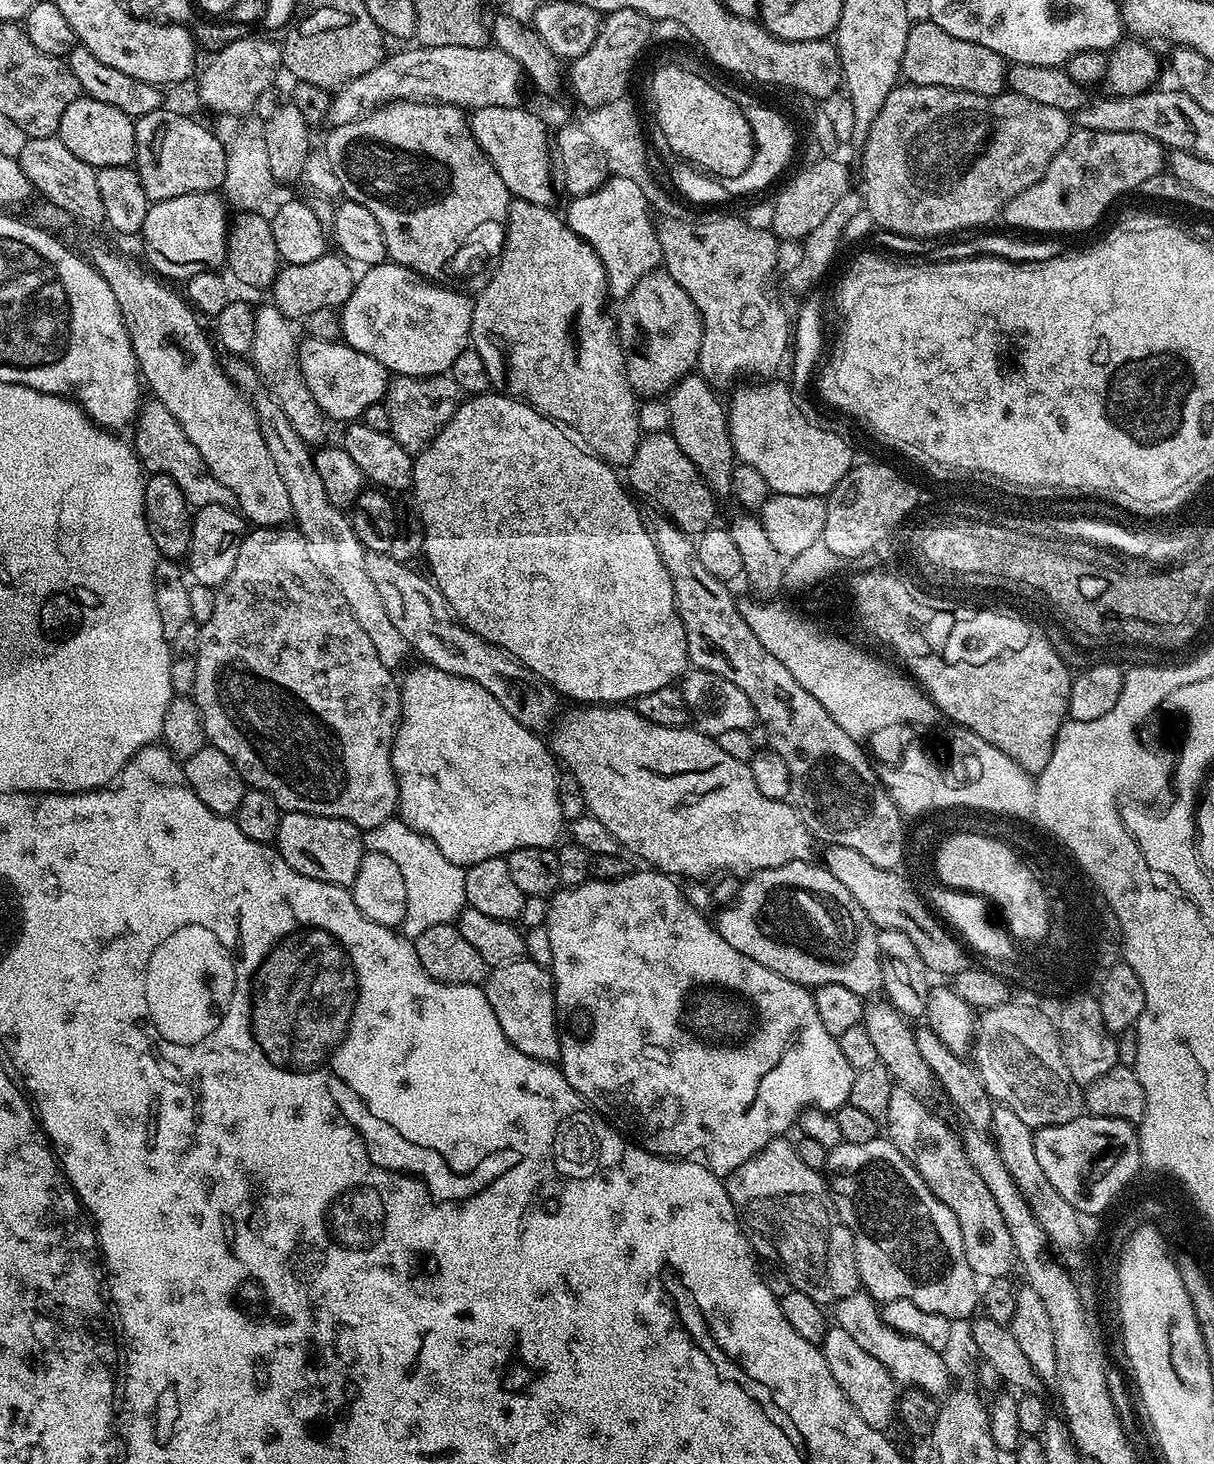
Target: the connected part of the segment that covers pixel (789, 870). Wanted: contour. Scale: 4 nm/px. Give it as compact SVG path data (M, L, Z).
M795 860L777 868L753 872L741 883L735 900L718 912L716 920L714 916L716 932L722 934L738 954L754 958L754 962L766 966L766 970L774 970L774 974L782 974L782 978L790 982L805 986L846 986L846 990L854 990L861 998L875 997L884 987L876 937L878 929L866 910L854 902L854 894L850 894L823 863Z

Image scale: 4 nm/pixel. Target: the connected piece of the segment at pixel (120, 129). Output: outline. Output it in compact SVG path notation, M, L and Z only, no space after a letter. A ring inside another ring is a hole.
M83 94L74 102L70 102L70 106L66 106L66 114L62 114L58 137L71 154L94 169L129 166L136 159L135 119L122 114L122 110L109 106L107 102L98 102Z

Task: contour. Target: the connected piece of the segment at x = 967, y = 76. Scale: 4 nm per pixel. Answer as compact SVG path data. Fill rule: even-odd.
M924 18L921 24L913 23L906 38L905 54L902 56L901 73L910 84L957 88L983 96L998 96L1006 88L1006 61L994 50L986 50L978 42L954 38L946 34L942 26Z

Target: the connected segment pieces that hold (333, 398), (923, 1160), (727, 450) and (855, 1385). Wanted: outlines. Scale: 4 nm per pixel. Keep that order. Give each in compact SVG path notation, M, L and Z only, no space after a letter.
M304 338L299 341L300 369L314 402L324 411L329 421L356 422L361 419L366 406L381 403L388 389L390 373L370 354L362 354L343 342Z
M893 1087L886 1113L887 1139L900 1151L902 1158L906 1158L906 1162L910 1162L914 1170L918 1170L931 1192L946 1206L950 1206L954 1218L958 1218L958 1226L962 1230L962 1246L966 1250L966 1262L970 1262L970 1270L980 1278L1008 1276L1012 1264L1014 1268L1014 1253L1010 1242L1010 1230L1006 1230L1006 1221L1002 1219L1002 1210L998 1210L998 1202L994 1202L990 1190L986 1190L986 1182L982 1182L982 1178L974 1174L974 1166L970 1166L969 1160L966 1159L961 1137L957 1133L955 1136L951 1126L944 1124L943 1118L935 1116L924 1104L927 1103L921 1097L908 1092L904 1087Z
M689 374L667 393L666 403L669 408L669 424L674 442L682 446L682 454L694 462L698 474L710 486L712 495L717 498L732 496L732 470L734 453L732 439L728 433L728 413L725 401L719 400L717 389L713 388L703 376Z
M838 1326L829 1327L821 1340L820 1349L827 1360L827 1366L834 1375L834 1380L838 1382L846 1394L847 1400L851 1402L858 1414L870 1426L884 1430L890 1420L894 1420L898 1408L898 1386L884 1366L876 1358L871 1357L858 1342L854 1341L852 1335L847 1334Z

